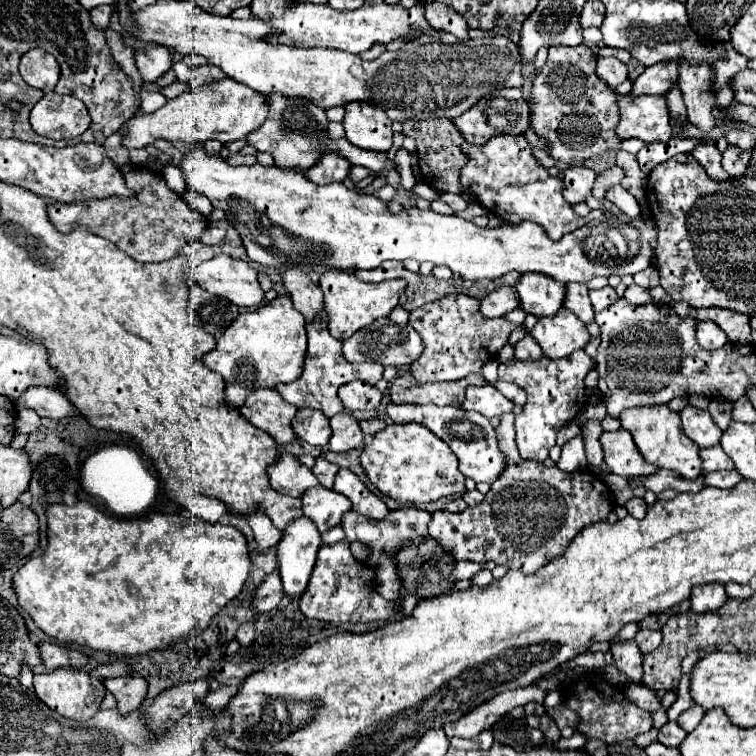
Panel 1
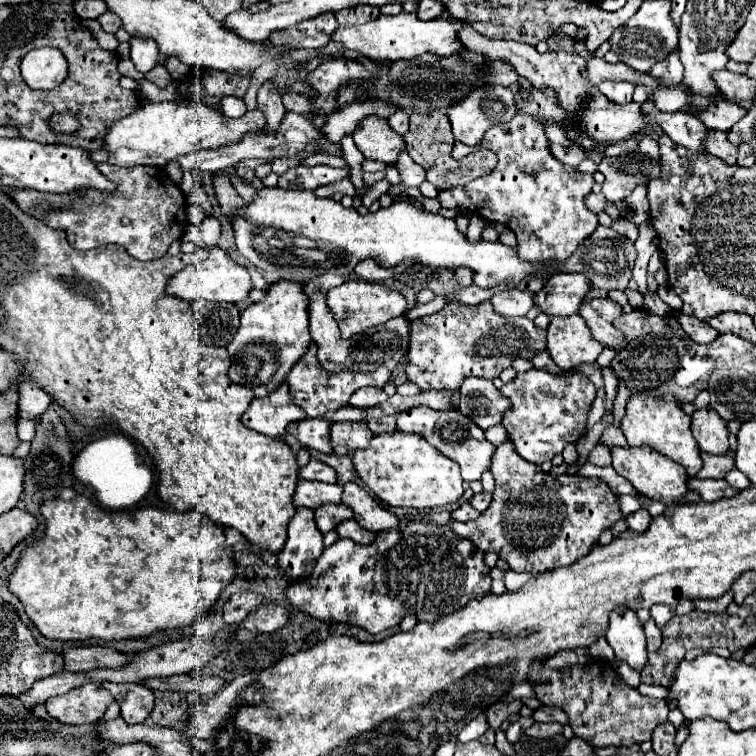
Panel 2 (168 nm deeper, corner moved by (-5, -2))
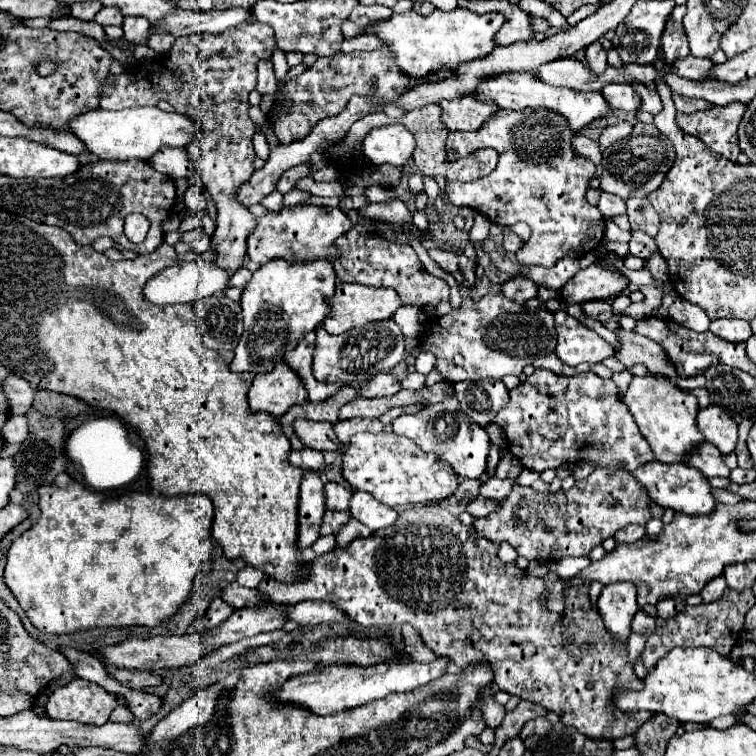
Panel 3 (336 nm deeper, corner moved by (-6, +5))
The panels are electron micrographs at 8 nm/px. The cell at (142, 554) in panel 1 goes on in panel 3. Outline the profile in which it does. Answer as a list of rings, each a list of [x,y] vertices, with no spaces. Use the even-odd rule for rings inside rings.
[[[73,481],[65,489],[55,487],[55,485],[45,485],[39,489],[39,507],[41,507],[41,517],[39,521],[25,531],[21,537],[17,537],[7,551],[7,565],[5,565],[5,583],[13,591],[15,599],[27,613],[29,621],[43,633],[75,633],[75,631],[85,631],[91,627],[127,627],[127,625],[147,625],[155,627],[163,619],[169,619],[177,613],[177,609],[189,599],[195,577],[197,575],[209,575],[213,567],[213,549],[215,541],[211,537],[211,523],[213,523],[213,503],[207,495],[183,495],[183,497],[163,497],[163,495],[151,495],[151,493],[137,493],[129,491],[125,495],[111,497],[101,491],[91,491],[85,485]]]

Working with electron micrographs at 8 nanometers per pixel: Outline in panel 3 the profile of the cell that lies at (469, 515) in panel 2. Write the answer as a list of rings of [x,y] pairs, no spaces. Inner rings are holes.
[[[477,497],[475,501],[471,501],[471,503],[467,505],[467,513],[473,515],[473,517],[485,517],[485,515],[489,515],[489,513],[495,509],[495,503],[497,503],[497,501]]]

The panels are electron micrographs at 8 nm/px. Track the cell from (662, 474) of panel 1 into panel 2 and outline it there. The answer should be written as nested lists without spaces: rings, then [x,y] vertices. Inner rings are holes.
[[[690,478],[690,490],[700,492],[704,502],[732,498],[740,492],[738,488],[732,488],[726,480],[698,480],[698,478]]]

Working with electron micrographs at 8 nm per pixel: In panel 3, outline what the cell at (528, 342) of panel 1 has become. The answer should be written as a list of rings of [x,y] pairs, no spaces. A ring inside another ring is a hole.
[[[549,353],[549,355],[543,355],[543,357],[535,359],[533,361],[533,367],[537,367],[537,369],[549,369],[549,371],[553,371],[557,375],[567,375],[567,377],[591,369],[589,363],[583,363],[583,365],[577,365],[577,367],[563,365],[563,361],[559,361],[559,357],[555,357],[555,353]]]

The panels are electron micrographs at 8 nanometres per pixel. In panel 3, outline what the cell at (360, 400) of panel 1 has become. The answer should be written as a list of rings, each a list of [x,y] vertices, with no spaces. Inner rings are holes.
[[[379,373],[371,381],[367,381],[367,385],[363,385],[359,389],[359,395],[369,397],[369,399],[373,399],[373,397],[389,397],[389,395],[395,395],[399,389],[401,389],[399,379],[393,373]]]

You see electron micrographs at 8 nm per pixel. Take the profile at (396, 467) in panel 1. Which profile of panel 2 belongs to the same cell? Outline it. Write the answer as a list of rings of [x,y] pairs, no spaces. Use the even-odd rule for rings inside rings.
[[[398,430],[392,434],[378,434],[370,440],[366,450],[356,450],[352,454],[352,462],[358,478],[388,506],[414,510],[446,506],[454,504],[464,492],[458,464],[436,452],[436,448],[430,448],[426,440],[420,440],[420,436],[414,434]]]

